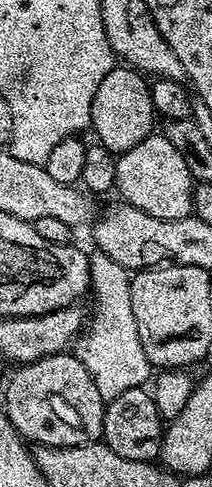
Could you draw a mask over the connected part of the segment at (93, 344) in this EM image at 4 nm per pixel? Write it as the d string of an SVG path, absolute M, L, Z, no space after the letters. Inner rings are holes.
M93 253L89 255L89 277L93 315L91 311L87 326L75 340L75 354L91 373L102 399L108 401L127 393L127 389L148 384L151 364L147 353L143 353L139 325L135 325L135 313L131 310L131 271L105 254Z

